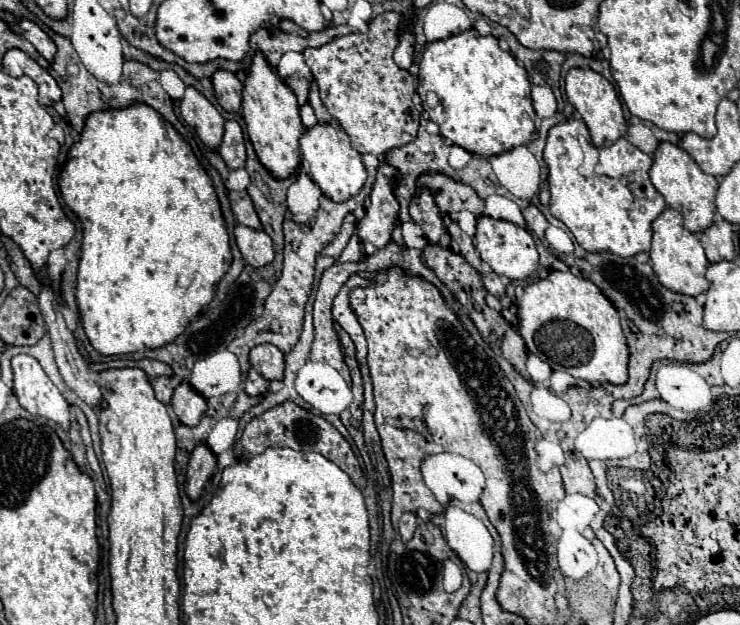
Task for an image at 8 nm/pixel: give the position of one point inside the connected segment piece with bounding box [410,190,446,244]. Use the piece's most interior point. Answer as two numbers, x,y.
423,210

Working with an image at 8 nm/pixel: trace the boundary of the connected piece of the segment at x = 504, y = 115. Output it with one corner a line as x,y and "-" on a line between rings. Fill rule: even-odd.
472,28
446,40
430,42
422,52
418,68
418,94
422,100
425,98
427,115
440,126
440,134
448,142
484,158
498,156
500,152
508,152
530,142
532,132
536,130
536,112
532,108
528,74
522,66
518,66
516,58
510,52
504,52
498,46
498,40
494,36
480,36

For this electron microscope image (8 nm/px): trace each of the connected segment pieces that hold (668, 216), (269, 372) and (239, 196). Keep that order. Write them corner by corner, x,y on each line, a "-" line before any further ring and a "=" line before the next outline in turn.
666,208
654,220
652,228
654,228
654,238
652,238
652,248
650,248
650,260
660,284
672,292
688,294
688,296
698,296
706,292
710,288
710,282
704,276
708,260
704,256
704,248
700,240
682,226
682,216
676,210
=
260,344
260,346
252,348
250,364
266,380
282,380
284,378
284,354
272,344
=
246,190
242,192
230,192
230,204
232,204
232,212
234,212
234,218
238,224
244,224
244,226
250,226
254,230
262,230
262,224
260,224
260,218
252,206
252,200
248,196

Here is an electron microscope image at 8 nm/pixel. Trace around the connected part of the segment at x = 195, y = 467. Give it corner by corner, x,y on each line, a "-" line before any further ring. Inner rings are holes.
198,444
190,456
188,470
186,470
186,494
192,502
198,500
206,480
216,470
216,456
208,450
206,444

